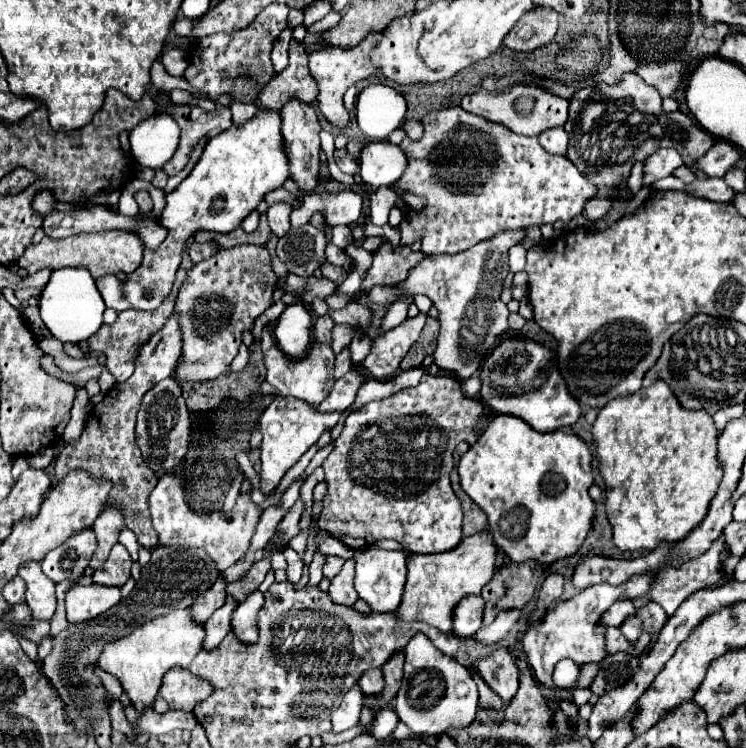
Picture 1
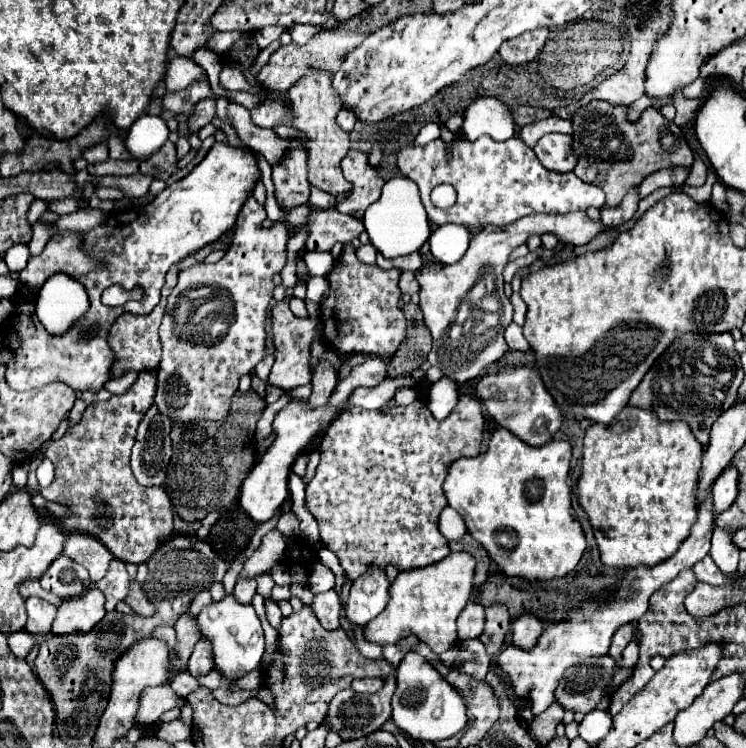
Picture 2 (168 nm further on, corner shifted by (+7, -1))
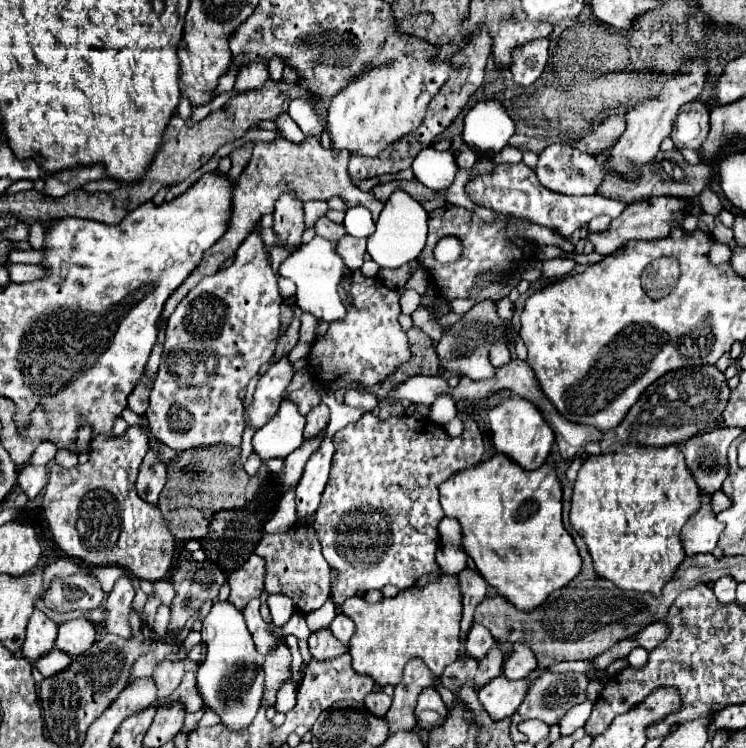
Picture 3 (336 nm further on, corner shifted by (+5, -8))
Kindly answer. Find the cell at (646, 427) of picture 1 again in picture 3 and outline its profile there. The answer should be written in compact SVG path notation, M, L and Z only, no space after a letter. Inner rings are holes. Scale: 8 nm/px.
M626 446L616 454L590 456L576 478L570 524L582 536L588 546L588 552L594 562L594 570L600 578L614 582L616 588L648 592L652 596L660 596L664 584L674 576L680 562L686 558L682 552L682 542L678 540L678 532L686 524L694 512L700 508L698 486L682 460L682 454L676 446L666 448L642 448L642 446Z

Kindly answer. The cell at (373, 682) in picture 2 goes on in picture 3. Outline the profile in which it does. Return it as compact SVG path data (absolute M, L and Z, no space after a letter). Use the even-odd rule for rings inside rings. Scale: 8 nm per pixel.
M382 690L370 692L370 696L366 696L366 700L364 700L366 710L368 710L370 714L374 714L374 716L380 716L380 718L388 712L390 704L392 704L392 698L386 696Z

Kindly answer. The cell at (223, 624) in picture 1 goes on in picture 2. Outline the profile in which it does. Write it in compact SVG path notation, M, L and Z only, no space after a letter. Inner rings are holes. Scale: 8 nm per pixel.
M202 637L196 645L194 645L194 651L188 659L188 671L196 677L196 675L204 675L208 671L214 669L214 663L212 663L212 645L206 637Z

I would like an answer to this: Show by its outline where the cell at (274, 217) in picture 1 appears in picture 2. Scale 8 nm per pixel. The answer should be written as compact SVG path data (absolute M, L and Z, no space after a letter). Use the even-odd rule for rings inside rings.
M250 197L236 221L234 241L228 247L226 255L212 265L198 263L178 275L178 283L168 297L168 305L164 311L164 319L160 325L160 341L162 341L162 359L158 365L158 389L156 389L156 405L162 413L168 413L172 421L198 421L212 419L224 421L232 395L238 389L238 381L242 375L250 373L260 359L264 357L264 321L266 309L272 299L274 283L272 275L280 273L286 263L286 241L288 241L288 225L284 221L274 221L272 227L262 227L266 219L264 205L260 205L254 197Z

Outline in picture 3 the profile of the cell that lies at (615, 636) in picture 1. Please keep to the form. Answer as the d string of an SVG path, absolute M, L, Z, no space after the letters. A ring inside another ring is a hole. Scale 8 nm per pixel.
M652 622L652 624L648 624L646 628L642 628L642 630L636 634L636 638L638 638L638 642L642 644L642 648L646 648L646 650L650 652L650 650L654 650L658 644L662 644L662 642L668 638L668 634L670 634L670 630L668 630L666 622Z

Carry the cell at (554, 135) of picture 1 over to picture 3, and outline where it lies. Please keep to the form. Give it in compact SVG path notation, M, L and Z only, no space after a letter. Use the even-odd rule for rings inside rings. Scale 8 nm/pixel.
M552 144L540 154L536 176L542 182L542 186L552 192L566 194L566 196L592 196L598 192L598 186L604 180L604 170L598 158L586 156L584 152L568 144Z

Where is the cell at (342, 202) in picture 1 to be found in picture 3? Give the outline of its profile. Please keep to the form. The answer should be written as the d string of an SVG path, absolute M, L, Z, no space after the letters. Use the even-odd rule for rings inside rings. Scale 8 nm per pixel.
M346 234L340 242L338 242L338 254L342 256L344 264L350 270L358 270L364 262L364 254L366 254L366 238L354 238L350 234Z

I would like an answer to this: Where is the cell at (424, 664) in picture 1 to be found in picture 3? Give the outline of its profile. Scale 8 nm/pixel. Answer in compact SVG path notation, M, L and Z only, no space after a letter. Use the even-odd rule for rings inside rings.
M424 688L420 692L416 704L416 718L418 728L424 730L434 730L438 728L438 724L442 724L442 720L446 720L446 706L434 688Z

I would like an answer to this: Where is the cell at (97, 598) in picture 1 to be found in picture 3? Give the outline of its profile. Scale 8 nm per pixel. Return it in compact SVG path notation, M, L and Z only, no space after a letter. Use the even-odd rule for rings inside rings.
M70 620L58 628L56 648L70 656L84 654L96 640L96 628L88 620Z

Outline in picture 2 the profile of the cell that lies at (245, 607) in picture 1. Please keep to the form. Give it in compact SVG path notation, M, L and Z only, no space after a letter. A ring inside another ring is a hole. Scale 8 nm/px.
M226 595L222 601L210 603L200 611L198 625L202 635L212 641L214 667L222 675L238 679L260 665L260 659L264 655L264 631L254 605L242 605L232 595Z

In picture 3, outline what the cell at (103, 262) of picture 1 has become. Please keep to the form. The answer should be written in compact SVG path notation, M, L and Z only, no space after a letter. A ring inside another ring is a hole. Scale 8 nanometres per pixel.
M8 264L8 278L14 284L22 284L22 282L30 282L36 280L38 276L42 276L42 270L36 264Z

